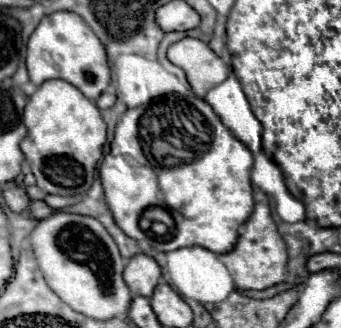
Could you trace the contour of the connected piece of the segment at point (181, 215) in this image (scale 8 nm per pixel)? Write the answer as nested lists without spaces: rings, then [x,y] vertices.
[[[166,94],[154,100],[150,106],[150,126],[142,126],[142,118],[148,112],[148,106],[136,106],[126,110],[116,126],[116,136],[110,142],[110,152],[100,164],[100,178],[106,194],[106,202],[114,214],[116,224],[134,240],[144,240],[138,226],[140,214],[148,206],[166,206],[176,222],[176,234],[170,242],[160,244],[162,252],[178,250],[184,246],[202,246],[216,254],[230,252],[238,238],[240,224],[252,214],[252,152],[244,142],[240,142],[214,114],[212,106],[198,98],[184,98],[180,94]]]

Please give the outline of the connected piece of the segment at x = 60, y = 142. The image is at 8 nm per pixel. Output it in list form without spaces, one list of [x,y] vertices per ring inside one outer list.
[[[46,80],[28,98],[24,124],[28,134],[20,142],[20,148],[30,162],[38,186],[48,194],[86,194],[92,186],[94,170],[106,142],[106,124],[98,106],[66,80]]]

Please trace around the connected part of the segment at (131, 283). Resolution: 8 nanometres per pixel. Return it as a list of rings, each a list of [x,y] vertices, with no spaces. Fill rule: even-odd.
[[[136,254],[126,264],[124,280],[132,294],[150,298],[158,280],[160,280],[160,266],[152,256]]]

